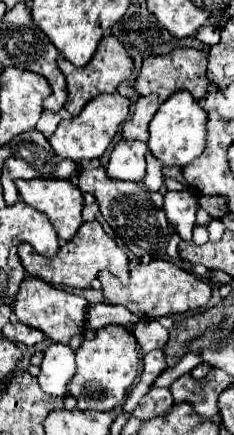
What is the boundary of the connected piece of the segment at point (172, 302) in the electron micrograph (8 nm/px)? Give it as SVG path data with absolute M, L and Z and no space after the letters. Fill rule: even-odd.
M153 259L147 265L135 267L129 273L129 285L123 285L109 271L101 271L99 281L103 285L103 295L105 295L107 303L123 305L131 313L135 313L139 317L151 317L151 319L185 313L189 309L197 309L197 307L207 305L207 301L211 299L211 285L207 281L183 271L175 263L163 261L163 259Z

